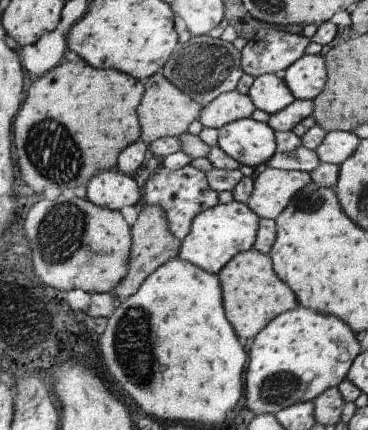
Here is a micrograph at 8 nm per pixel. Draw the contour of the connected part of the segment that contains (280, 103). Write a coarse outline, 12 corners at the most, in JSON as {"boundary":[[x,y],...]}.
{"boundary":[[276,73],[254,79],[250,98],[269,115],[296,99]]}

